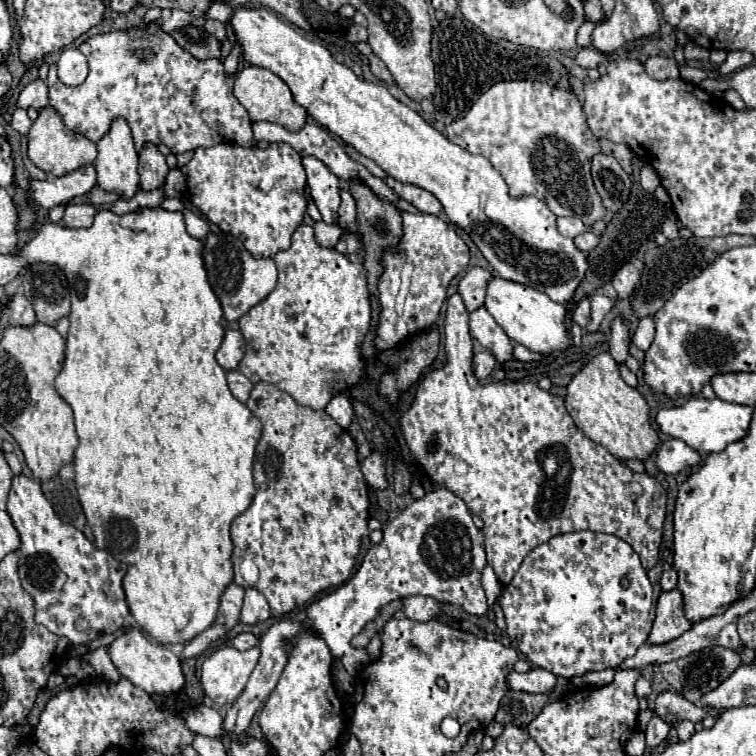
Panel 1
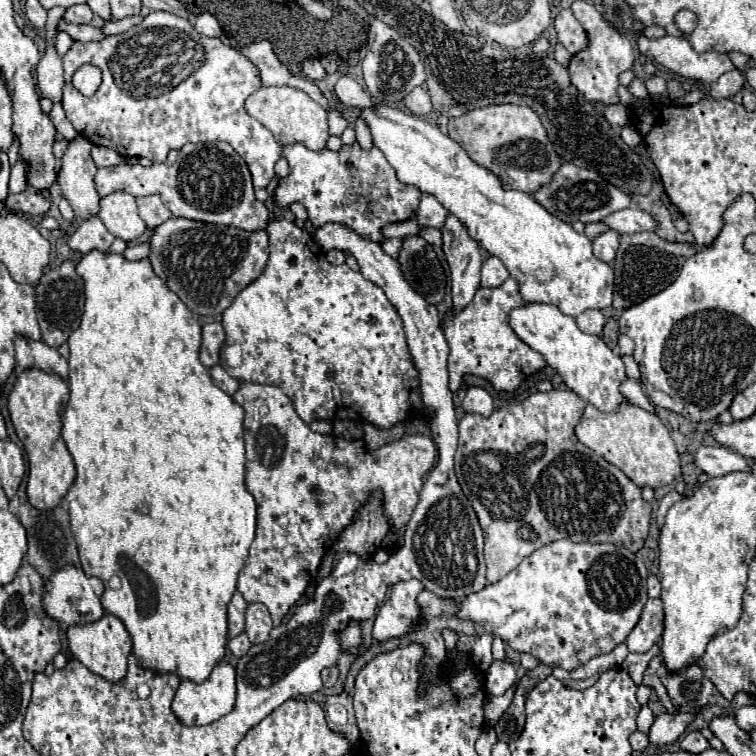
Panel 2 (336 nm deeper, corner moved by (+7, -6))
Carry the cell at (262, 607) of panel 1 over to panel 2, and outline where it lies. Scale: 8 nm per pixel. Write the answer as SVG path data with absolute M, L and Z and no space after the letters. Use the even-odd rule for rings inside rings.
M250 603L246 611L246 633L252 643L264 643L272 631L272 619L262 603Z

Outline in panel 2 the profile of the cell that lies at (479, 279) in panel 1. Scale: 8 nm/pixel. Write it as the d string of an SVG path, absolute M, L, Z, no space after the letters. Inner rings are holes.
M488 257L482 263L482 287L498 287L500 283L504 283L510 277L508 269L504 267L504 263L500 263L500 259L496 257Z

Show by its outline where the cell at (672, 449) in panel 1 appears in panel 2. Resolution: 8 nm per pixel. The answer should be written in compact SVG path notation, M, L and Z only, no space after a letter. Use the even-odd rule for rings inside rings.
M700 447L694 453L694 463L710 477L726 475L732 471L750 471L748 459L728 447Z

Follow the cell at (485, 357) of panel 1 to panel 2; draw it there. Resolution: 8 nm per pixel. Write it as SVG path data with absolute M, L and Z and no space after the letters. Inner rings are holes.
M470 387L468 389L468 393L466 393L466 397L464 397L464 411L466 413L474 413L474 415L484 415L484 417L488 417L488 415L492 415L492 411L494 411L494 405L492 405L492 397L484 391L484 389L480 389L480 387Z

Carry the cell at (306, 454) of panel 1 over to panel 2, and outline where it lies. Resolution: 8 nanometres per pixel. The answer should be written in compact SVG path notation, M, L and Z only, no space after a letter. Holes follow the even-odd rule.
M242 383L234 393L234 401L238 401L246 411L246 485L258 503L256 537L250 545L250 557L240 571L238 591L248 603L264 603L272 615L274 625L278 627L290 607L294 607L304 595L310 579L316 575L326 551L326 543L332 543L340 535L340 531L354 521L356 511L370 501L370 495L374 491L382 491L384 495L382 511L388 517L392 531L400 531L408 525L418 503L418 493L424 485L424 477L434 467L436 445L430 437L424 435L404 435L398 441L386 443L378 451L370 451L363 439L346 440L314 432L308 427L308 423L304 423L296 415L294 405L284 395L284 391L272 385ZM262 407L266 407L264 415L260 413Z

